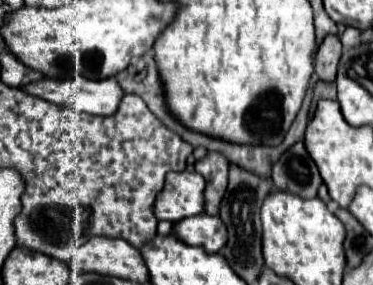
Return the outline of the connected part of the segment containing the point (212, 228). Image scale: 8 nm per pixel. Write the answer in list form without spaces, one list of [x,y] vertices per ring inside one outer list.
[[[209,214],[189,216],[177,222],[173,232],[185,244],[201,246],[207,252],[219,252],[227,244],[227,228],[219,220],[219,216],[209,216]]]

